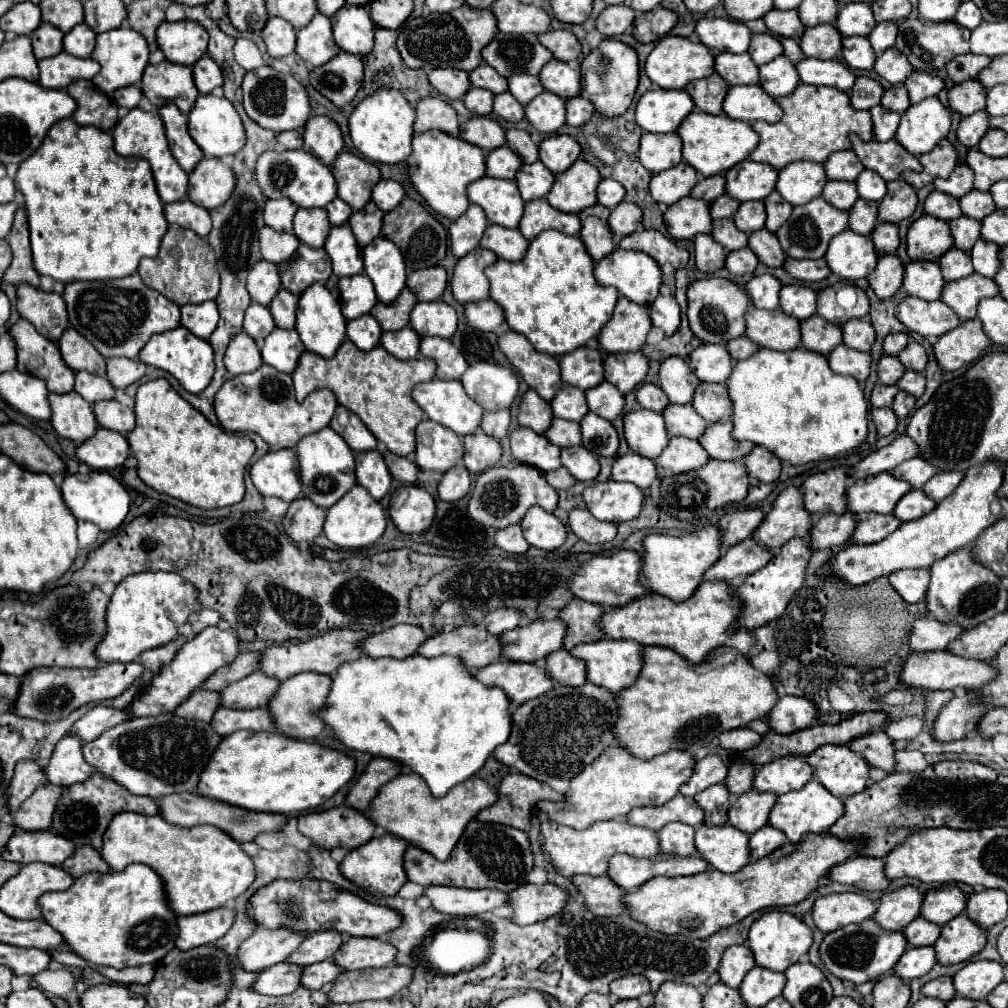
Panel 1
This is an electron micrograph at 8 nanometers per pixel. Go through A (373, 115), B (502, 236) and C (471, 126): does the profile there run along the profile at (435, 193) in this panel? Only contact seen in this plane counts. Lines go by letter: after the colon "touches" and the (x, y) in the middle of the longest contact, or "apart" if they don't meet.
A: touches (411, 147)
B: apart
C: touches (472, 144)

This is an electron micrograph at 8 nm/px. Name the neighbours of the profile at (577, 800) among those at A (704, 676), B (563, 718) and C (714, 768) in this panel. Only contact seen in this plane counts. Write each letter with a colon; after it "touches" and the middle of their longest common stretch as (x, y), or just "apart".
A: touches (653, 756)
B: touches (593, 760)
C: touches (689, 778)

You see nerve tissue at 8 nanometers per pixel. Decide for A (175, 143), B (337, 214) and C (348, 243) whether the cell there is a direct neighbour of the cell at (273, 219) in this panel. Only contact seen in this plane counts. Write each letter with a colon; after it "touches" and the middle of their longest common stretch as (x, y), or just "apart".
A: apart
B: apart
C: apart

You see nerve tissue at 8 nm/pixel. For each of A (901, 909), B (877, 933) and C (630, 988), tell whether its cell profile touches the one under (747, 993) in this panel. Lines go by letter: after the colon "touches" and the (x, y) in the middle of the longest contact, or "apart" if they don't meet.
A: apart
B: apart
C: apart

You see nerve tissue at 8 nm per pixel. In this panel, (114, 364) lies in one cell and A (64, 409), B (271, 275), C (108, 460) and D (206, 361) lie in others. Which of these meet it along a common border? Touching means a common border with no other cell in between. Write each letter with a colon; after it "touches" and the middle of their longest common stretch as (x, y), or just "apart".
A: apart
B: apart
C: apart
D: touches (143, 361)

